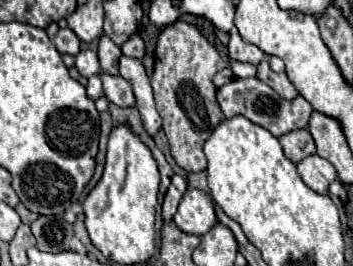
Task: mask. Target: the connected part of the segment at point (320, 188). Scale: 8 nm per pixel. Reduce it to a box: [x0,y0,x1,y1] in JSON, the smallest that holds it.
[297,154,337,194]

